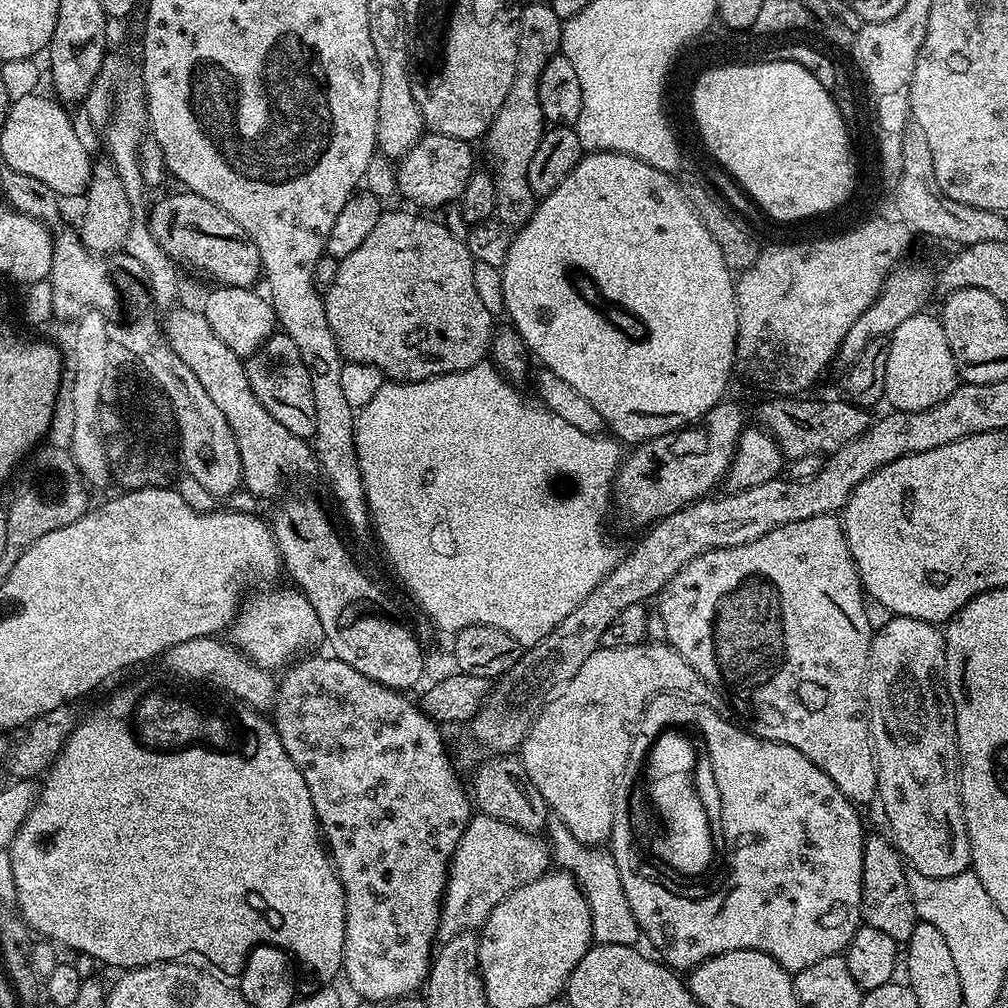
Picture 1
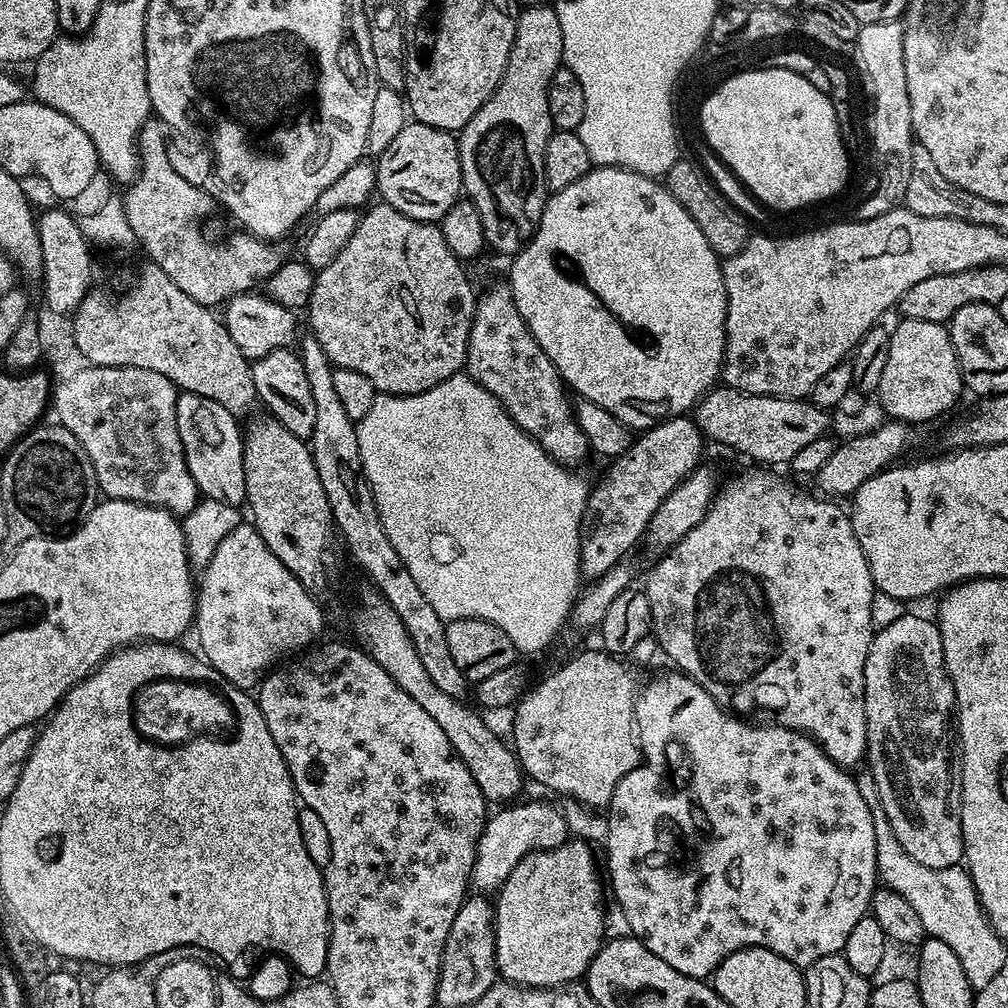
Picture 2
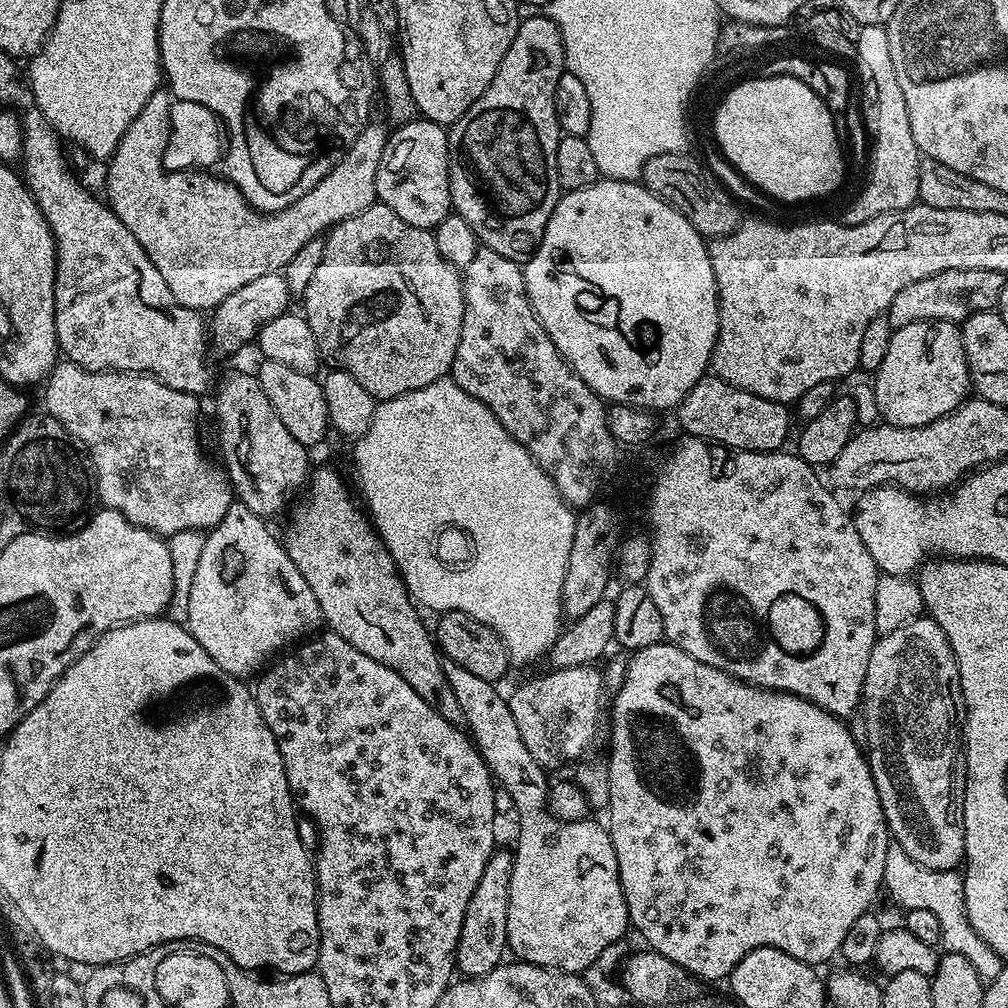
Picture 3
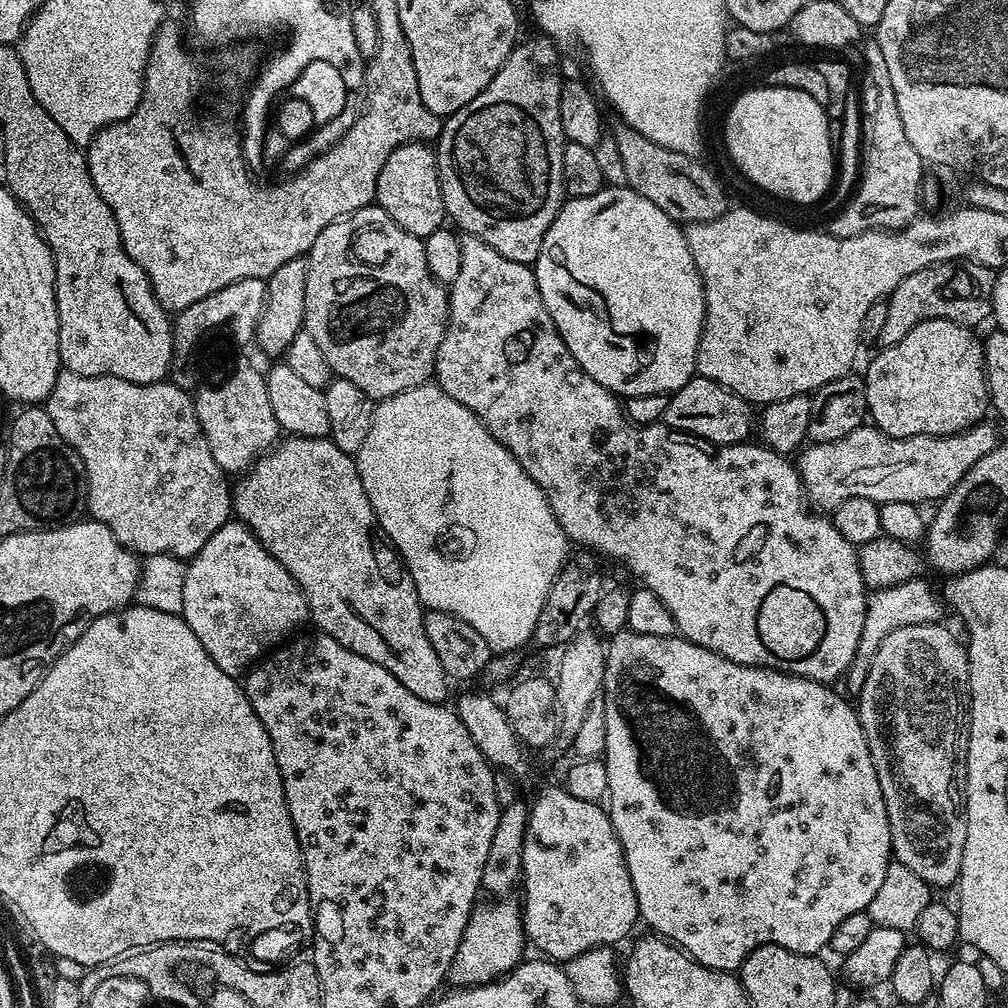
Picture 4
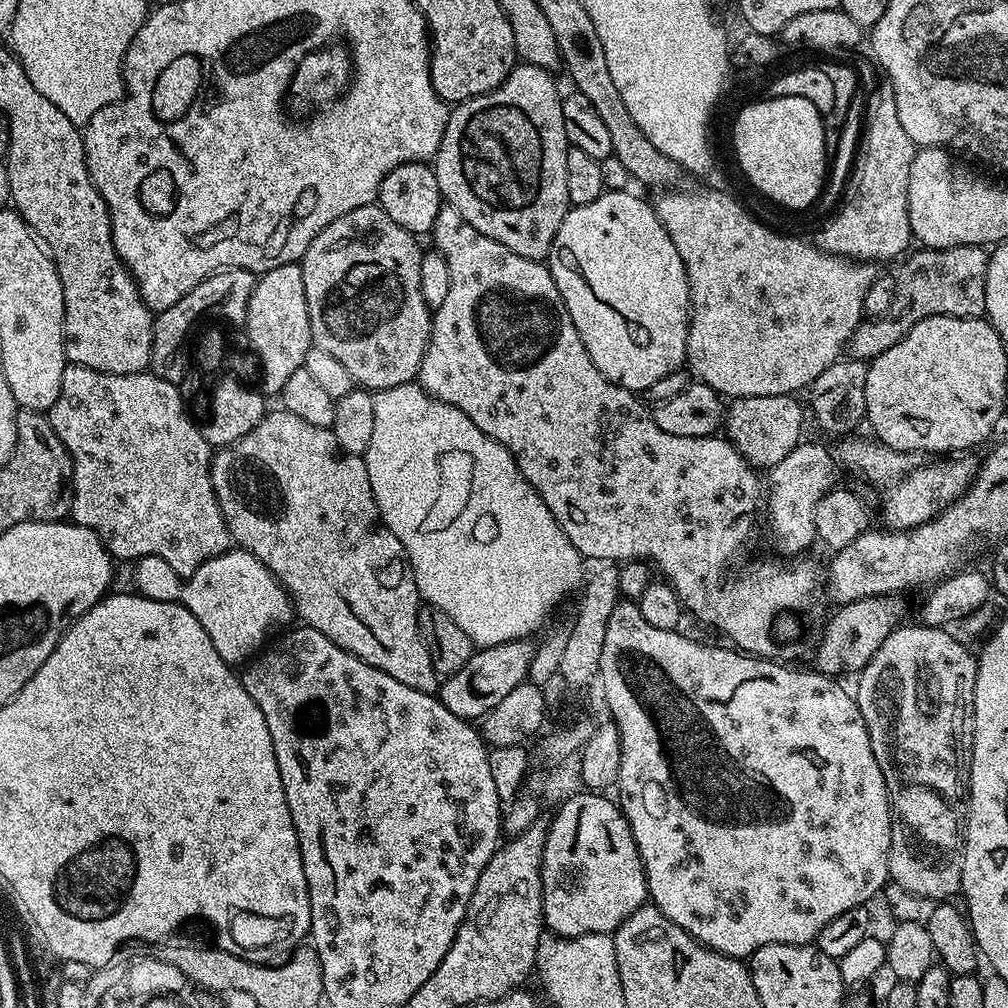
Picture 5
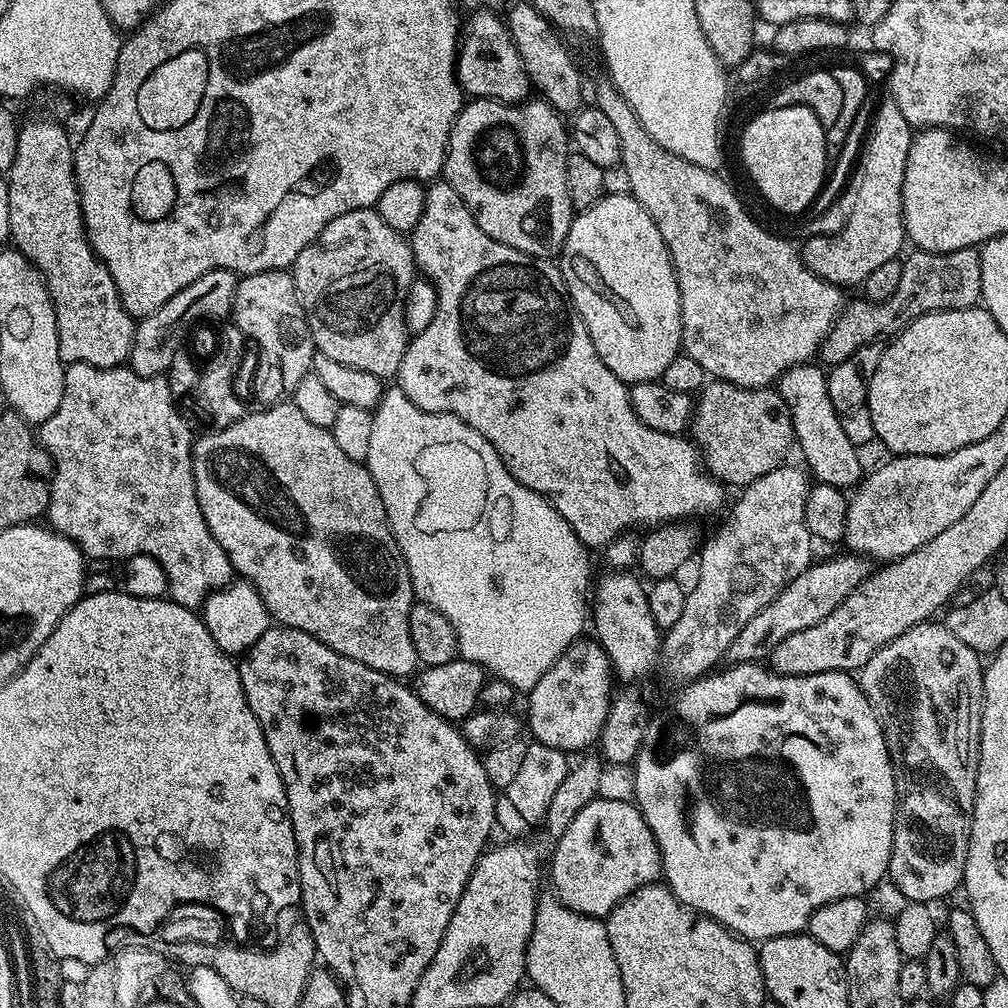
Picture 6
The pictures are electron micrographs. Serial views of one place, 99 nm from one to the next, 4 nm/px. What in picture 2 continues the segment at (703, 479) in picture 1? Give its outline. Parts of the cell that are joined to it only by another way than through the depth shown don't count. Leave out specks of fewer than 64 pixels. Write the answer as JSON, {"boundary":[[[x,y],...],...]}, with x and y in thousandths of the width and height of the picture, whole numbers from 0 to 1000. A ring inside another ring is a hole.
{"boundary":[[[682,412],[670,413],[668,417],[659,417],[649,424],[636,428],[621,446],[621,450],[610,453],[603,464],[603,469],[584,487],[583,501],[575,519],[575,566],[584,576],[592,575],[601,565],[616,559],[619,551],[640,535],[643,520],[650,507],[661,497],[661,492],[670,483],[689,467],[695,459],[694,451],[698,448],[699,434],[696,432],[689,416]]]}

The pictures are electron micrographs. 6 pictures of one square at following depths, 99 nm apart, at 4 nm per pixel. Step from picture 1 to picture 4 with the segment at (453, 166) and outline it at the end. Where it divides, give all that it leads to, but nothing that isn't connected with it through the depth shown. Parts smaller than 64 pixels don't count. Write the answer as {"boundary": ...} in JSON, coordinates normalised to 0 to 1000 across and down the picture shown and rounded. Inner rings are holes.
{"boundary":[[[421,141],[395,145],[395,149],[383,157],[379,173],[375,173],[372,201],[383,208],[399,228],[418,236],[431,232],[442,218],[432,150]]]}

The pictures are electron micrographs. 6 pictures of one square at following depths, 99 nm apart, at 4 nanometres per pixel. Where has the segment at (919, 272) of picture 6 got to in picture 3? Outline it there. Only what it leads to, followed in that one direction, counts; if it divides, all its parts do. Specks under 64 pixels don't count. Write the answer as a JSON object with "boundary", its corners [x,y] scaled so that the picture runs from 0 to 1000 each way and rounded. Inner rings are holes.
{"boundary":[[[935,268],[923,276],[911,276],[911,280],[903,280],[903,284],[891,288],[879,313],[887,327],[916,317],[955,319],[968,310],[985,309],[997,281],[997,271],[986,268]]]}

